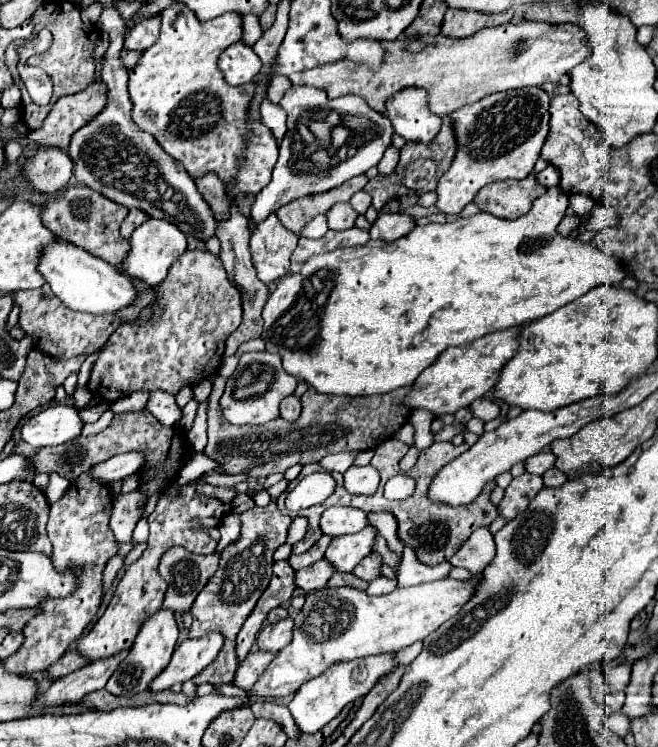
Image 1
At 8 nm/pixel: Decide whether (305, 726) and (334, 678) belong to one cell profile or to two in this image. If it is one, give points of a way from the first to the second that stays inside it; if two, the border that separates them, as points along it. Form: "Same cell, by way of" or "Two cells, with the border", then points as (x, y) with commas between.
Same cell, by way of (325, 700)

